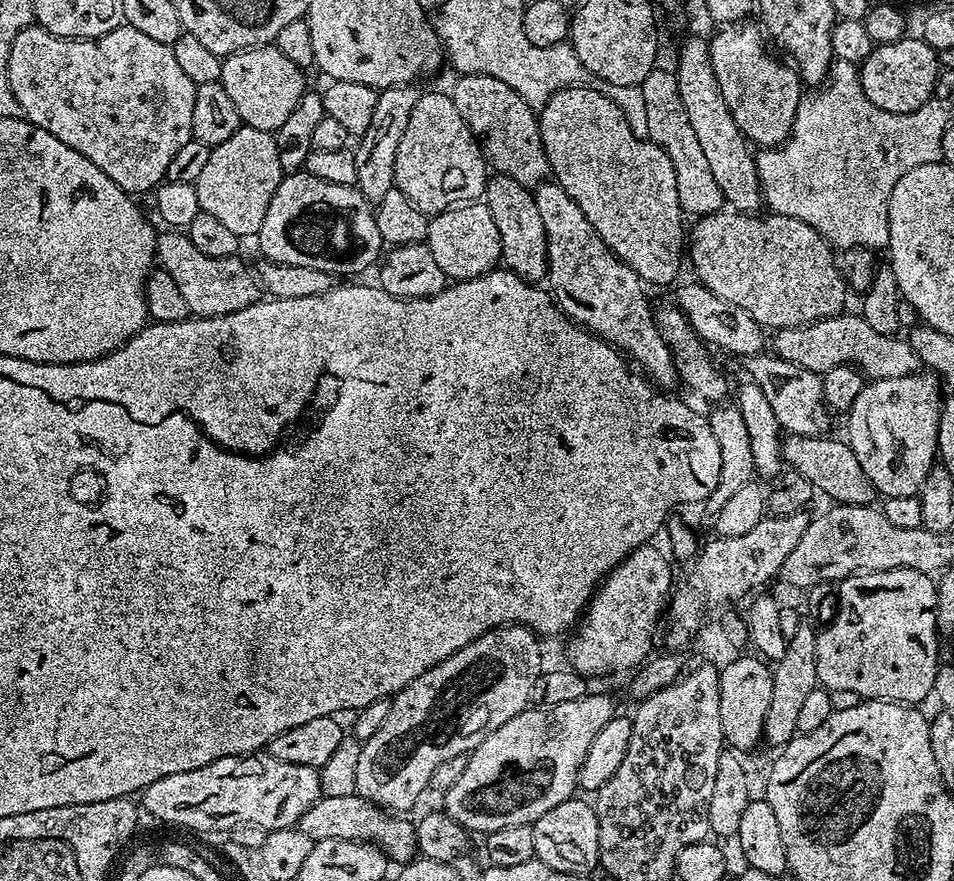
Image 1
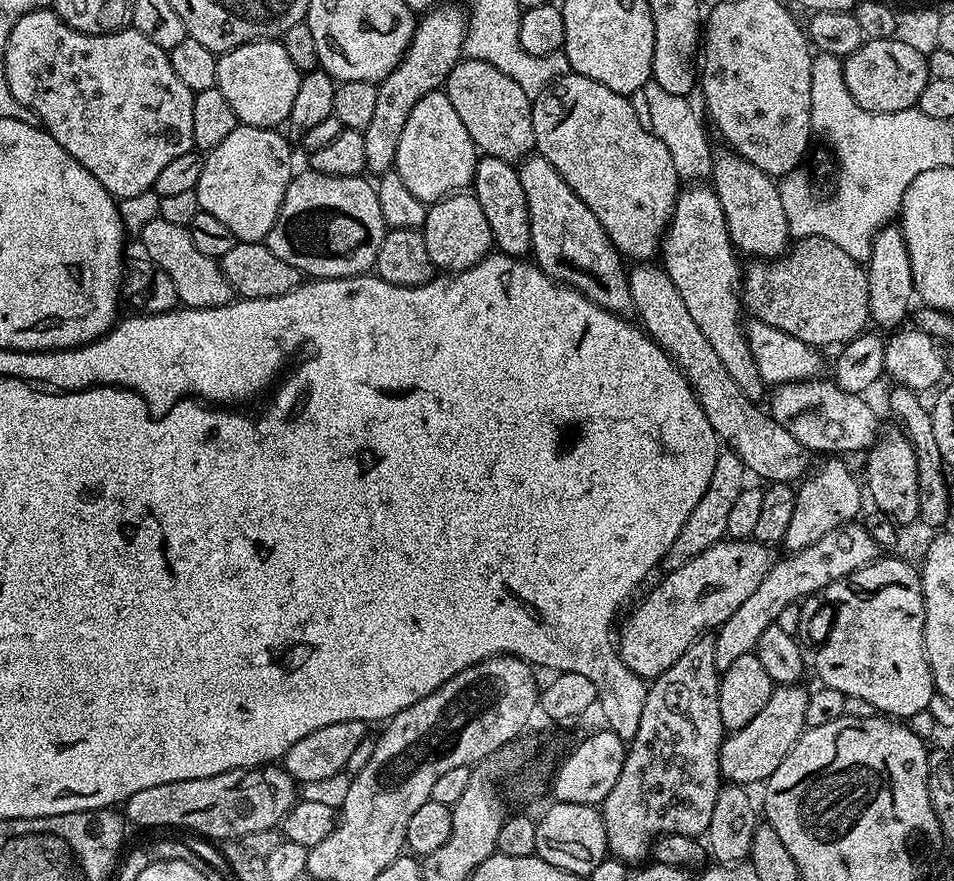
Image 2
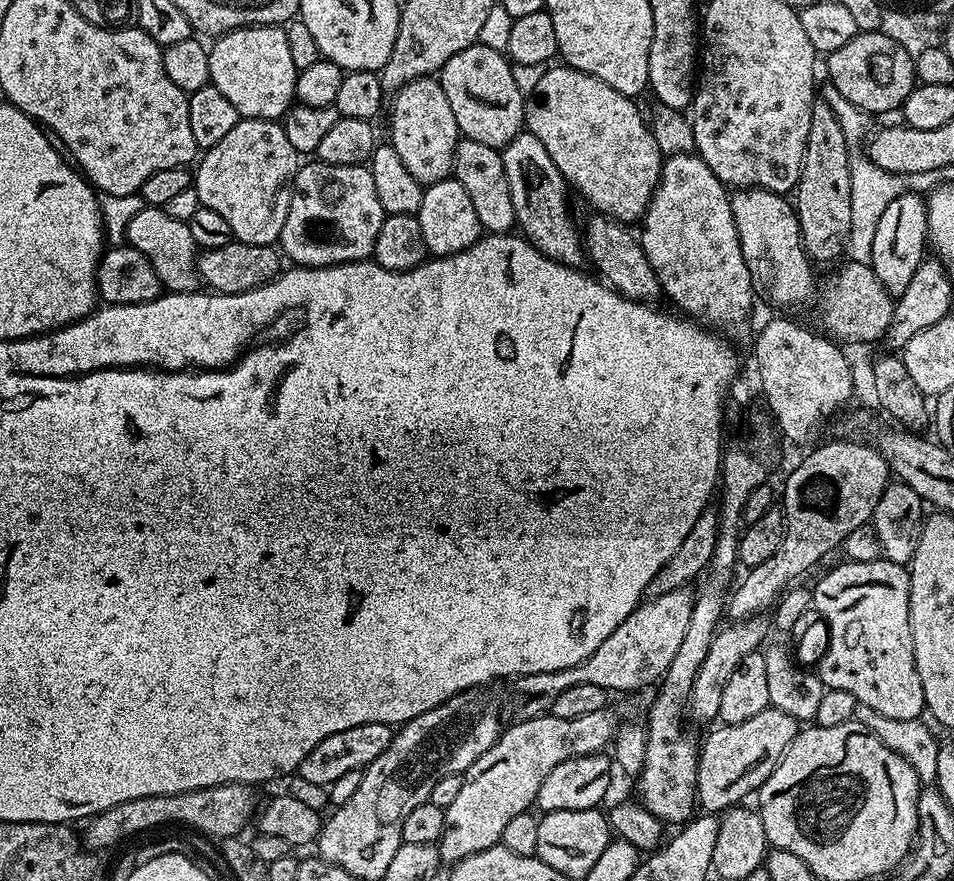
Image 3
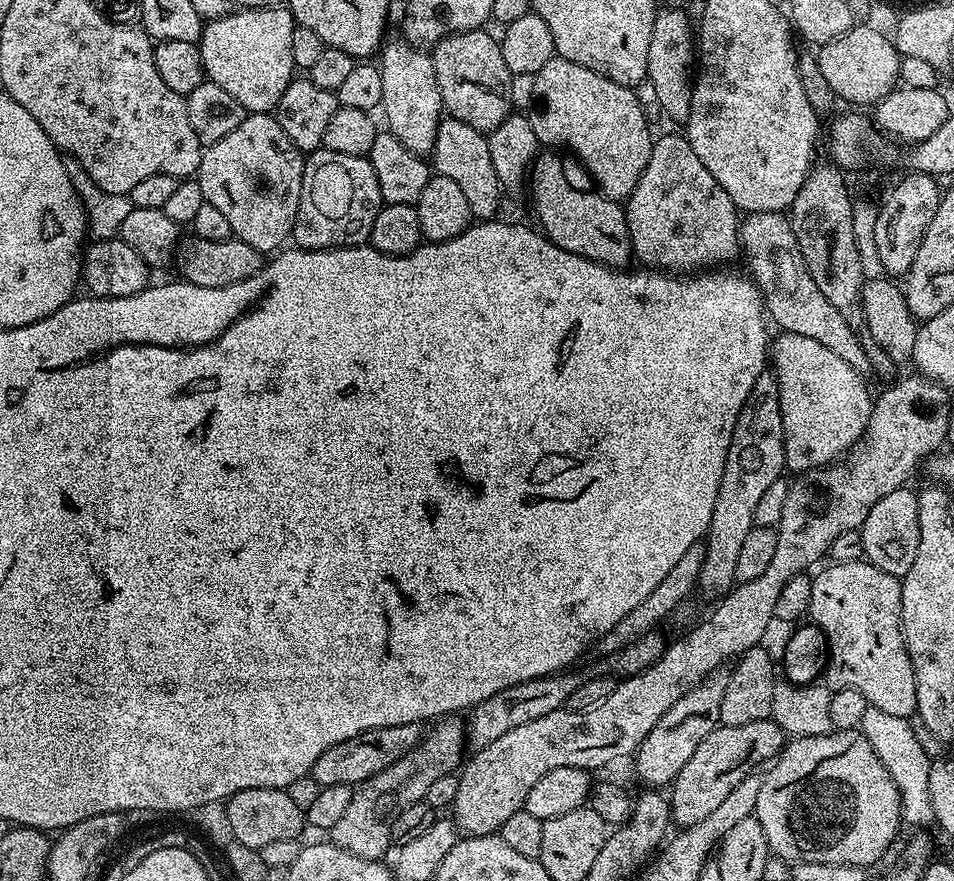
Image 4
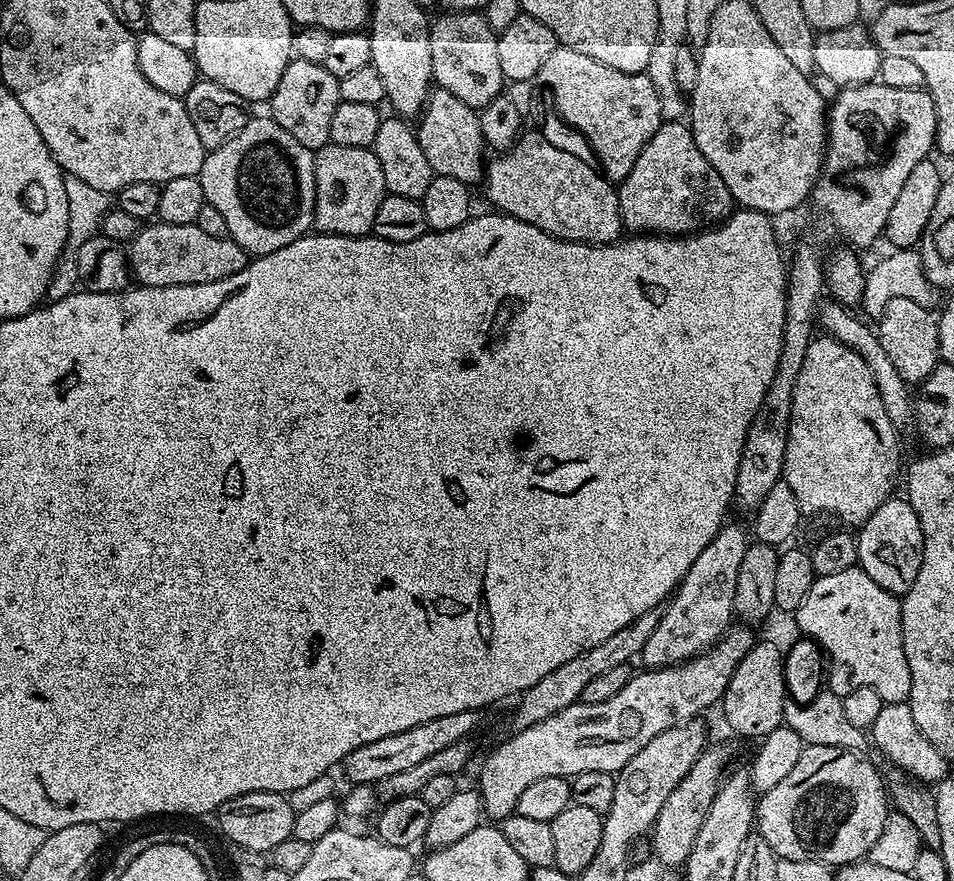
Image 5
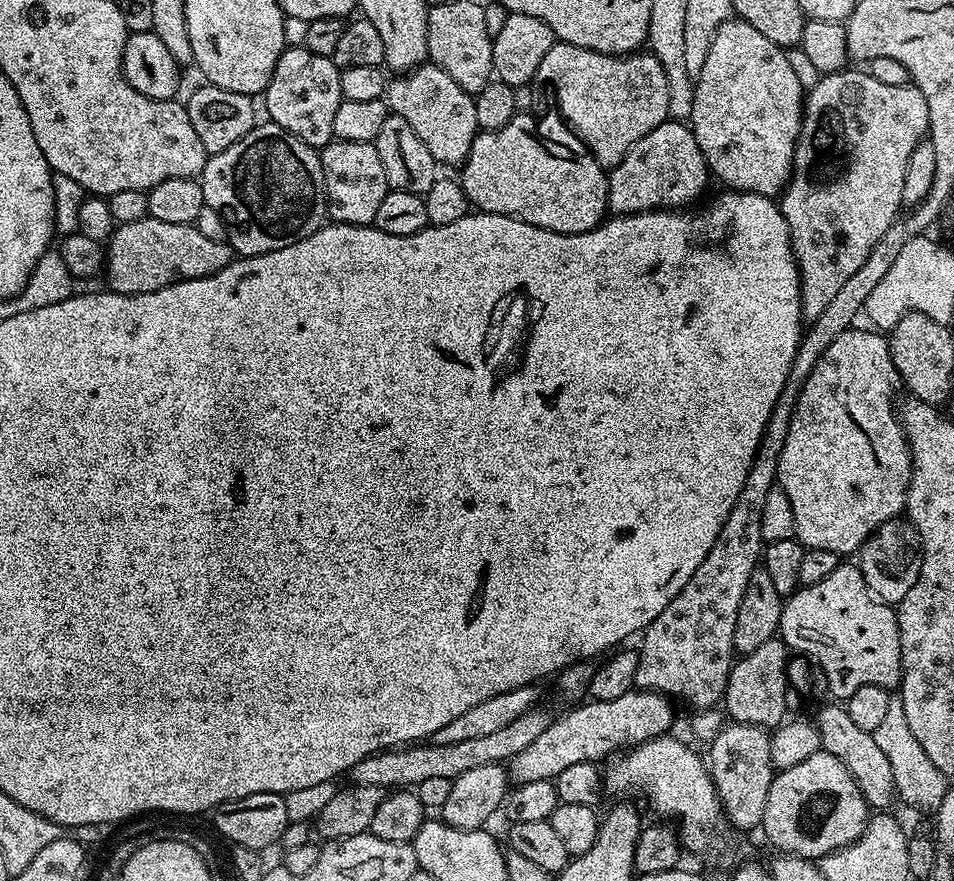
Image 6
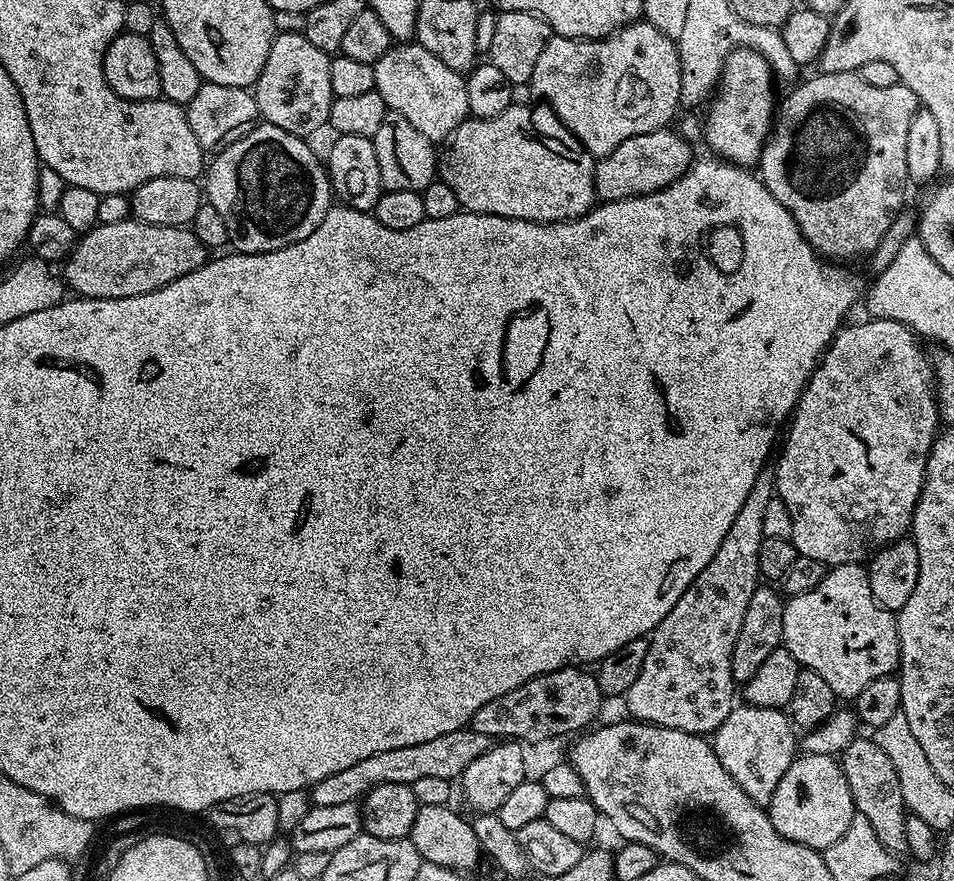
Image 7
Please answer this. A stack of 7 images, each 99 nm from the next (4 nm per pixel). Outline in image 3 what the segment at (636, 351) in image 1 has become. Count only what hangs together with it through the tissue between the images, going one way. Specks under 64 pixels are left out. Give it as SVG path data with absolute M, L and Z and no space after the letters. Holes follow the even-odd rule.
M527 130L519 132L502 149L502 166L506 166L506 180L510 182L510 198L514 201L516 228L524 239L534 245L542 254L563 264L580 266L585 263L586 253L582 247L582 232L572 221L568 209L570 185L563 174L554 166L554 158L546 154L546 146Z

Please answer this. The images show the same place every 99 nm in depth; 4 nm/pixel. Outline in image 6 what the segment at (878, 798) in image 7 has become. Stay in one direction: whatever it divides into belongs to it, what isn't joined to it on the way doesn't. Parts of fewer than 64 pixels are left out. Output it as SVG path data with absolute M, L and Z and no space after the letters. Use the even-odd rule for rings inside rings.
M836 702L831 703L826 705L817 716L814 716L814 723L820 732L821 749L834 754L834 758L838 758L838 762L842 762L846 770L850 770L869 809L891 809L892 800L895 801L897 795L894 774L890 771L890 762L886 758L886 753L878 746L878 742L874 742L871 732L861 730L851 720L847 707Z

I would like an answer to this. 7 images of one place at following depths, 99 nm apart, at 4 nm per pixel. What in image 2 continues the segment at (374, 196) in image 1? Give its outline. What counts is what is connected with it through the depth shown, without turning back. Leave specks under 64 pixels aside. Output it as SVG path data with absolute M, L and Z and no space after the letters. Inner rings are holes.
M437 3L416 21L416 29L404 56L384 80L376 84L378 98L370 126L363 128L366 142L366 169L369 173L383 174L393 171L398 154L398 138L406 126L406 118L418 98L443 89L448 82L450 70L460 63L464 56L464 35L468 29L468 18L463 7L456 4Z

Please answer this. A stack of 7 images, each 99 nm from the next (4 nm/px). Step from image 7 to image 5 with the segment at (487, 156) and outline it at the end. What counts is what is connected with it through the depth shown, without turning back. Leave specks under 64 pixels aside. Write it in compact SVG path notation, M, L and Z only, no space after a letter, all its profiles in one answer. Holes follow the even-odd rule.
M551 115L545 118L544 125L537 132L525 131L511 148L503 154L493 155L496 157L487 161L482 189L497 213L513 216L530 226L538 226L538 230L550 234L555 240L579 244L615 244L622 236L617 185L599 167L592 165L594 157L587 138L564 123L559 115Z

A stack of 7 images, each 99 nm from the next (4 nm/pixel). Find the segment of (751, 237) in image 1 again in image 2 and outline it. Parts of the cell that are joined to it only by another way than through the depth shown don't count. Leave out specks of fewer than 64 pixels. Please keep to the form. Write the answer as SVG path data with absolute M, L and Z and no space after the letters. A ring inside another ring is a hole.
M806 236L797 239L787 253L775 262L752 262L742 272L742 304L752 311L757 320L766 326L778 326L786 334L806 342L817 350L825 350L831 344L849 344L855 336L861 335L870 324L870 294L868 293L868 274L861 261L850 258L842 246L834 246L821 236Z

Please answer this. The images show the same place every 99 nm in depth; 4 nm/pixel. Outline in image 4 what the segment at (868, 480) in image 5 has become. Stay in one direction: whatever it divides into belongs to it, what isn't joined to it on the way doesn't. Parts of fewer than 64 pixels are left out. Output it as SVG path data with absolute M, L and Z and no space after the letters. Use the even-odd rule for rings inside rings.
M780 332L779 335L771 341L770 344L770 364L778 378L778 388L782 398L782 430L784 431L784 462L789 473L803 474L811 472L813 468L822 468L833 462L839 461L845 454L851 453L857 444L863 441L870 422L872 405L874 403L873 393L868 393L868 388L864 385L865 377L850 366L843 358L838 358L838 354L833 354L831 350L826 350L826 346L814 342L814 338L802 338L802 334L790 334L789 332Z

